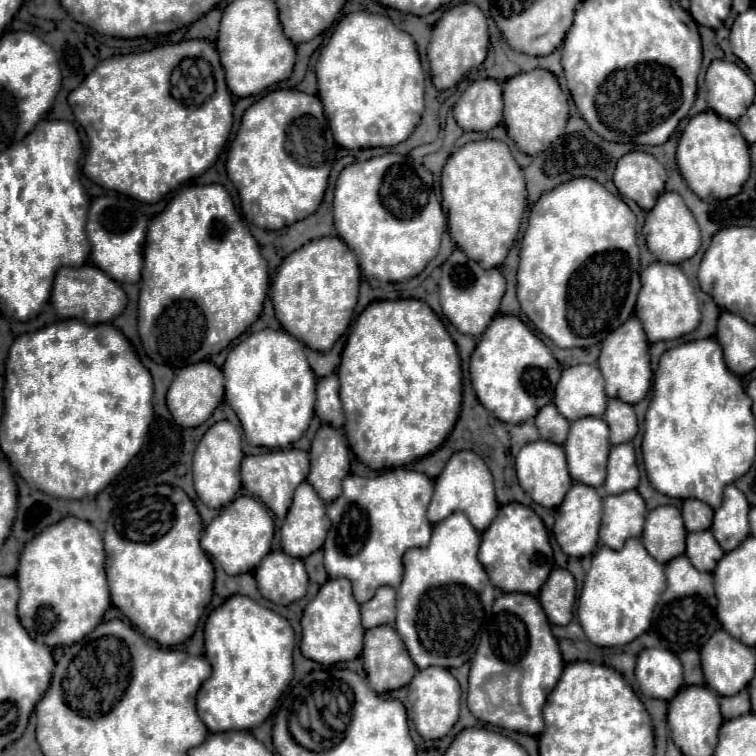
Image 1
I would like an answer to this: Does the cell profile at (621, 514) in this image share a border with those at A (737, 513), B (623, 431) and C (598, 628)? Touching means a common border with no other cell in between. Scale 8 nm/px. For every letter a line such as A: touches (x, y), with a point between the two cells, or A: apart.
A: apart
B: apart
C: touches (623, 545)

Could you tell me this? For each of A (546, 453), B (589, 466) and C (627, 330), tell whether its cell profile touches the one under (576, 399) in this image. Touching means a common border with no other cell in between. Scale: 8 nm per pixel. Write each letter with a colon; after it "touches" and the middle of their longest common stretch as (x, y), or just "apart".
A: apart
B: touches (585, 417)
C: touches (603, 379)

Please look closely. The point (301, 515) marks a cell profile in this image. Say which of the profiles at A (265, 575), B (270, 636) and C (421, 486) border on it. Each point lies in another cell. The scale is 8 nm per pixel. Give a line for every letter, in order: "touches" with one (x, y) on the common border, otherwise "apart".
A: touches (290, 555)
B: apart
C: touches (329, 525)

